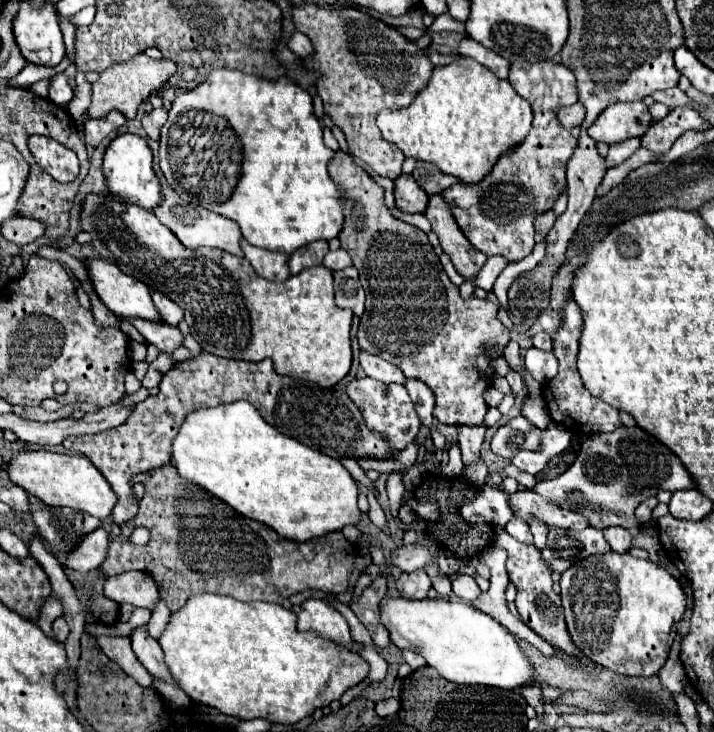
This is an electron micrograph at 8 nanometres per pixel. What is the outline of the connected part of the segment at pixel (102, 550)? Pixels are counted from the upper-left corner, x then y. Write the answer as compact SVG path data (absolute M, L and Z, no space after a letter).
M98 528L92 534L84 536L84 540L78 544L78 548L66 556L68 568L74 568L82 574L98 568L108 554L110 538L106 538L106 530Z

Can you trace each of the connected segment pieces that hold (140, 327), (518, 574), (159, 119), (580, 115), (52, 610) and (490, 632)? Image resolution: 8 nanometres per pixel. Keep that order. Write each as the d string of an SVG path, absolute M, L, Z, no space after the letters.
M132 318L130 322L148 340L148 344L154 344L164 354L172 354L178 346L184 344L184 336L176 326L154 324L154 322L146 322L146 320L140 320L140 318Z
M496 528L494 530L494 546L504 548L508 554L506 560L506 568L508 568L508 576L510 582L516 586L518 596L516 596L516 608L520 612L520 618L526 626L530 626L536 634L540 634L544 640L548 640L550 644L554 644L558 650L570 654L570 656L578 656L578 648L572 644L568 630L566 630L566 622L564 622L564 610L562 610L562 602L560 596L554 594L552 590L552 578L550 578L550 568L546 566L546 562L542 560L538 548L534 544L524 544L518 542L516 538L512 538L504 528Z
M154 108L152 112L148 112L148 114L142 116L142 128L146 130L146 134L152 140L160 138L160 130L162 130L162 126L166 122L166 116L168 116L168 112L164 108Z
M576 102L576 104L572 104L572 106L564 106L564 108L560 108L560 110L556 112L560 124L562 124L566 130L572 130L572 128L580 126L580 124L584 122L584 114L586 114L586 110L584 110L584 106L582 106L580 102Z
M54 594L46 600L46 604L42 606L42 610L40 610L40 618L38 618L38 626L42 628L42 632L46 634L46 636L50 636L50 638L54 638L54 634L52 634L52 622L58 618L58 616L62 616L62 606L60 606L60 602L54 598Z
M384 598L380 602L382 624L390 630L390 640L398 648L408 648L426 658L440 676L456 684L484 684L504 690L532 686L534 666L520 648L518 640L492 616L462 600L408 600Z

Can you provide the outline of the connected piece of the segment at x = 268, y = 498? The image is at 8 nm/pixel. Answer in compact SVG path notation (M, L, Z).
M246 400L188 412L172 440L172 464L184 480L206 488L206 492L228 502L242 516L274 528L284 538L304 542L334 530L342 530L346 524L356 524L360 520L360 508L356 504L358 486L340 460L324 456L322 452L316 452L294 438L284 436L272 428Z

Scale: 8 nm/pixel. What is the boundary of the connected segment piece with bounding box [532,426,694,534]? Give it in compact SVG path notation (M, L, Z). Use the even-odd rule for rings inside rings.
M622 426L612 434L586 436L574 464L558 478L536 482L532 490L560 508L580 512L594 528L622 526L630 534L638 534L640 526L634 522L634 510L640 502L660 490L676 492L692 486L694 478L668 446L638 426Z

